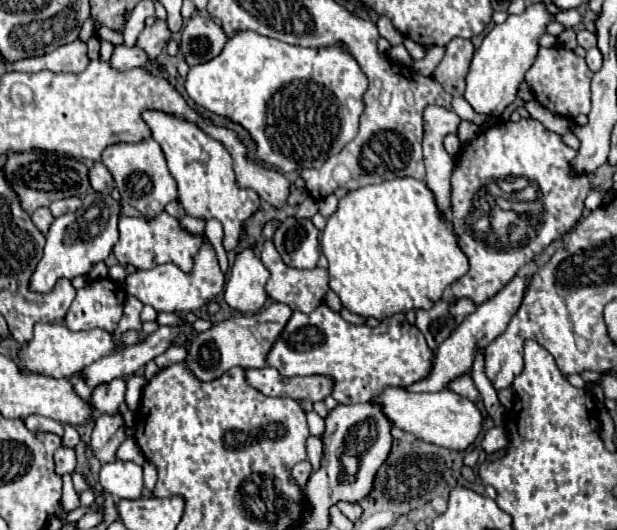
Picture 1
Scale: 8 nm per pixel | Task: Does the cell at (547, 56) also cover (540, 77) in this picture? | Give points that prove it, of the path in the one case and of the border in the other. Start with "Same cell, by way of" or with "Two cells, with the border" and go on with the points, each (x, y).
Same cell, by way of (547, 67)

